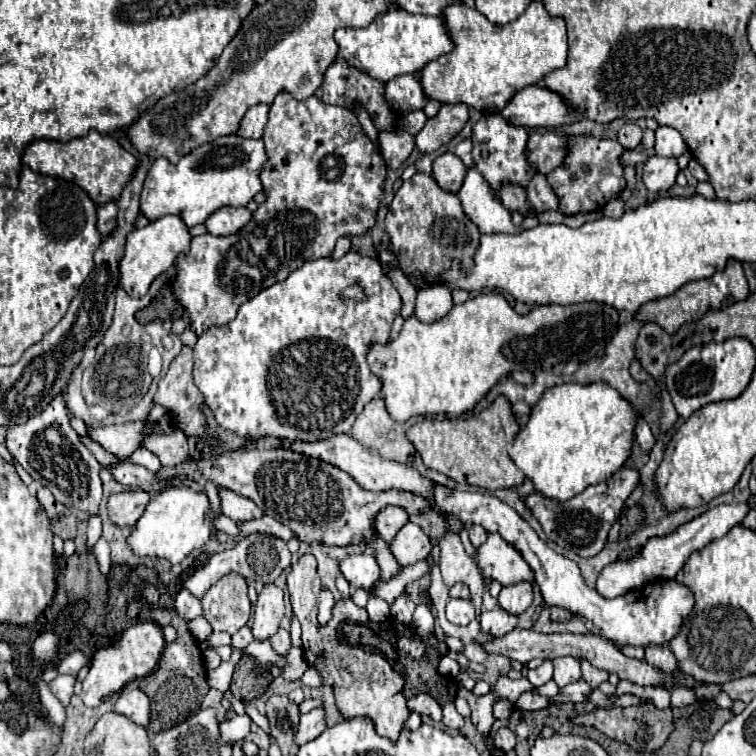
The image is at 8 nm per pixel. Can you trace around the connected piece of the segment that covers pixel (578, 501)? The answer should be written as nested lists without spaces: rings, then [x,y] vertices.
[[[624,465],[616,473],[612,473],[606,481],[590,485],[586,491],[582,491],[580,495],[576,495],[564,503],[554,501],[554,499],[546,499],[538,493],[530,493],[526,497],[526,505],[530,507],[530,511],[540,521],[546,535],[554,543],[558,543],[560,547],[564,547],[580,557],[594,557],[602,551],[610,527],[620,517],[620,511],[622,511],[628,495],[638,485],[638,481],[640,481],[638,469]]]

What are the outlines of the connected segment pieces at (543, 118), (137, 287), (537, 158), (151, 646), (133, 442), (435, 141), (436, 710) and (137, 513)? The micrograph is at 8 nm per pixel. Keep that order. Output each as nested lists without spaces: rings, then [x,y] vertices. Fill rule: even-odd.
[[[530,85],[518,91],[500,115],[520,127],[556,127],[578,119],[578,113],[574,113],[558,93],[540,85]]]
[[[174,215],[160,217],[158,221],[152,221],[152,223],[148,223],[142,229],[134,229],[126,237],[124,255],[122,255],[120,263],[118,263],[120,287],[130,297],[144,297],[148,293],[152,281],[174,265],[174,261],[180,255],[180,251],[188,251],[190,249],[190,239],[192,237],[188,233],[188,227],[182,223],[180,217],[174,217]]]
[[[554,131],[532,133],[528,139],[528,161],[540,171],[550,173],[558,165],[562,165],[568,153],[570,135],[556,135]]]
[[[138,623],[128,627],[118,639],[98,645],[90,663],[90,671],[82,681],[82,701],[88,707],[98,707],[104,697],[110,697],[124,689],[136,677],[146,677],[158,663],[158,657],[164,649],[164,635],[156,623]]]
[[[124,423],[124,425],[86,425],[88,435],[100,443],[108,453],[126,459],[132,451],[140,447],[140,441],[150,429],[144,423]]]
[[[464,103],[458,105],[442,105],[438,117],[430,117],[424,129],[416,135],[416,147],[420,153],[432,153],[442,145],[448,145],[468,121],[468,107]]]
[[[420,693],[412,699],[408,699],[408,709],[426,717],[432,717],[434,721],[442,721],[442,709],[440,705],[428,695],[428,693]]]
[[[124,491],[110,495],[108,517],[116,527],[134,527],[138,517],[142,517],[150,495],[146,491]]]

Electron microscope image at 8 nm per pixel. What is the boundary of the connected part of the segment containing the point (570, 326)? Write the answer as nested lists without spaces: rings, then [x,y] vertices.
[[[480,293],[468,299],[462,305],[454,305],[452,311],[434,321],[422,323],[414,315],[408,317],[402,325],[400,335],[388,343],[374,343],[368,349],[368,365],[372,373],[382,381],[382,395],[386,403],[386,411],[394,421],[408,421],[416,415],[430,415],[430,413],[448,413],[448,415],[462,415],[472,411],[474,405],[492,389],[492,385],[514,369],[546,369],[550,365],[566,363],[580,359],[590,361],[598,357],[606,343],[618,331],[618,311],[604,303],[578,303],[578,305],[540,305],[534,307],[528,315],[518,315],[504,295],[500,293]]]

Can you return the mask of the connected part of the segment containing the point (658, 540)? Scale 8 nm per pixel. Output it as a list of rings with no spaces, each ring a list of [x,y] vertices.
[[[730,503],[730,505],[716,505],[712,509],[708,509],[706,513],[702,513],[700,517],[680,525],[676,531],[664,535],[664,537],[652,537],[648,539],[648,543],[642,547],[640,557],[632,557],[630,561],[614,561],[610,565],[606,565],[602,569],[602,573],[598,575],[596,581],[596,591],[606,597],[606,599],[614,599],[618,595],[624,595],[628,591],[640,589],[642,585],[646,585],[648,581],[654,579],[674,579],[676,573],[684,567],[686,559],[690,557],[690,553],[706,547],[710,541],[726,535],[734,525],[742,523],[742,519],[748,515],[750,505],[748,503]]]

